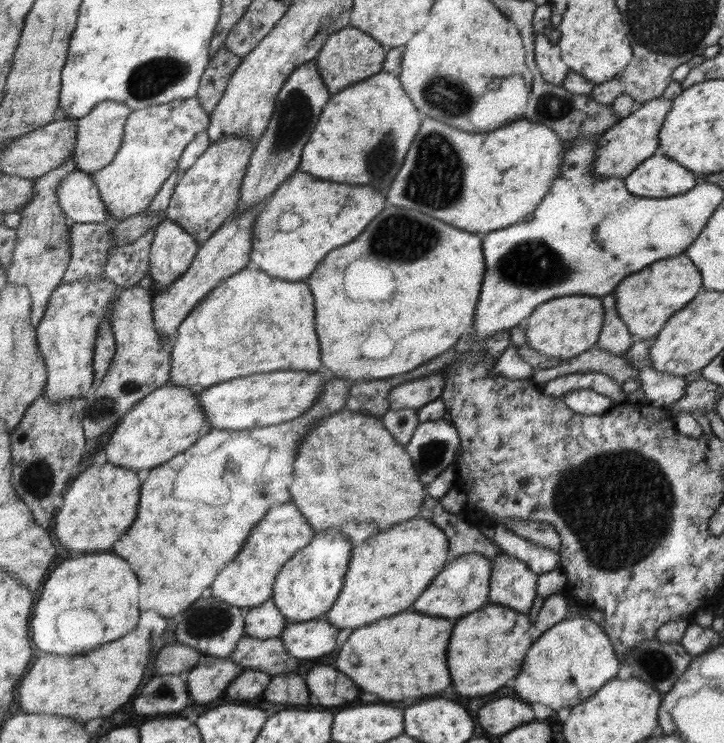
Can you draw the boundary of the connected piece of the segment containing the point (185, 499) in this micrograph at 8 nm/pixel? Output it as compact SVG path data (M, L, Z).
M341 377L327 382L315 406L307 411L307 416L299 416L299 420L293 420L291 424L255 427L255 430L243 432L211 430L207 436L203 436L203 440L199 440L199 444L195 444L193 464L191 452L185 452L175 456L171 462L151 470L151 476L143 484L139 520L135 520L131 532L127 532L127 536L123 536L123 540L119 540L119 544L113 548L117 556L123 556L131 568L135 568L135 574L141 580L141 608L146 610L143 612L157 610L165 618L173 618L175 614L185 612L215 582L217 574L239 554L253 526L265 518L265 512L271 510L271 506L293 500L289 486L295 480L293 462L299 440L315 422L344 410L353 383L353 380Z

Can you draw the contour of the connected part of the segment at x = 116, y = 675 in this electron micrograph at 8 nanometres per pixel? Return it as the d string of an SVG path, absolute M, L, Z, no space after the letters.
M137 628L131 636L105 644L101 650L91 650L83 656L47 654L32 664L31 672L23 677L19 685L21 706L29 714L57 714L77 722L99 718L99 710L103 718L111 716L135 696L149 660L151 632L143 628Z

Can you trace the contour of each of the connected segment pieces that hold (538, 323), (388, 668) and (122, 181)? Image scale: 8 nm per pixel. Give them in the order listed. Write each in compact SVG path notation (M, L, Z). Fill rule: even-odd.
M567 295L555 300L547 300L547 304L538 306L523 325L527 330L528 344L541 352L543 357L570 359L589 351L598 342L599 331L602 330L601 304L599 298L583 295Z
M401 612L387 620L379 620L367 628L355 630L337 656L337 666L347 672L363 690L383 700L405 700L435 696L451 684L447 666L447 646L453 622L445 618Z
M198 96L134 110L127 119L126 136L115 159L105 168L91 174L115 220L124 221L146 212L163 184L177 170L187 145L209 127L209 113Z

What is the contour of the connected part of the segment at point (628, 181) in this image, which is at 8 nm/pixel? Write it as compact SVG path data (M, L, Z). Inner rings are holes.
M661 154L643 159L623 179L629 193L654 199L687 192L696 182L696 174Z

